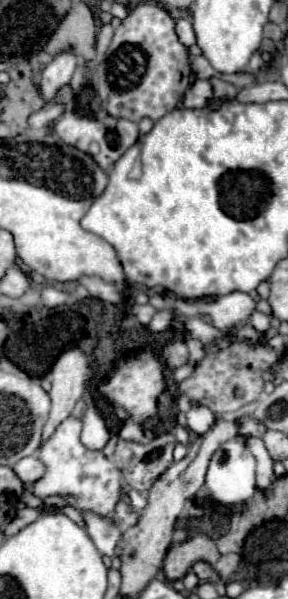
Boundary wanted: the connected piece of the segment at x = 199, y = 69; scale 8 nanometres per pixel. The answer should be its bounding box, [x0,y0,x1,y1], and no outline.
[193,56,217,80]

